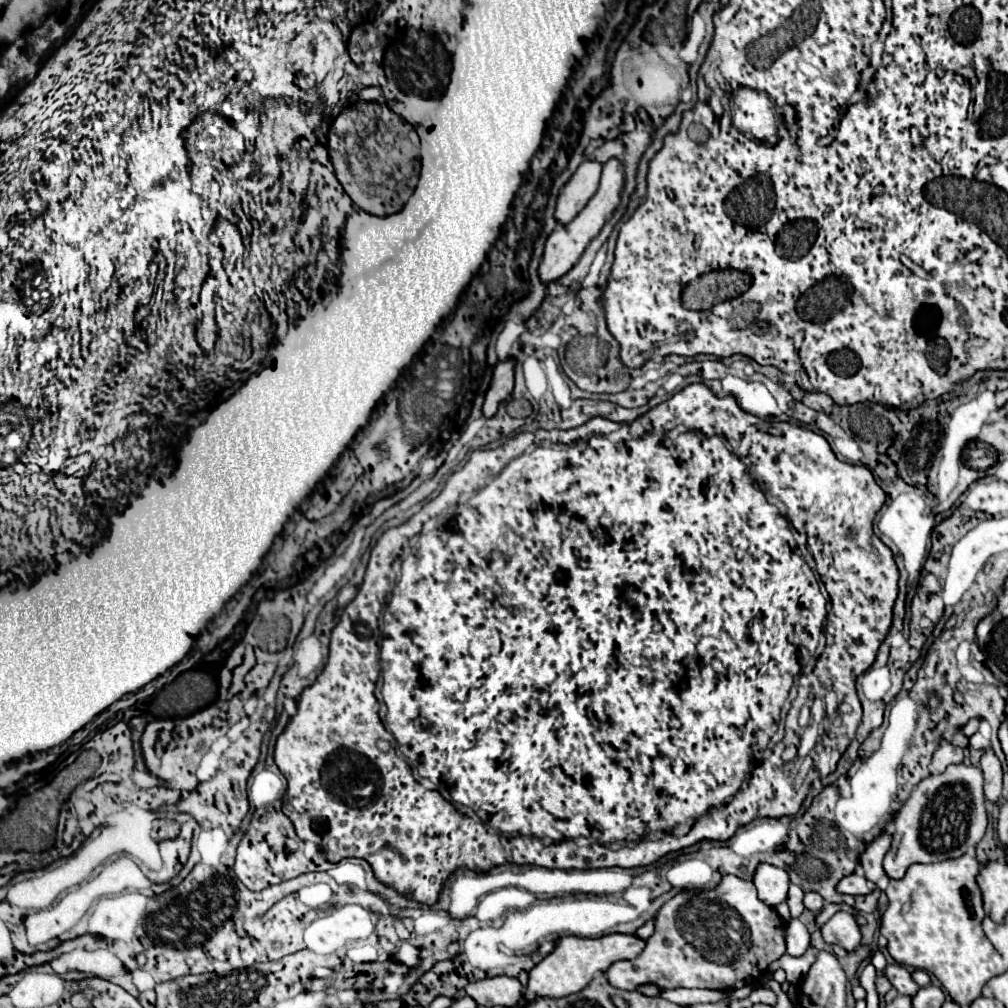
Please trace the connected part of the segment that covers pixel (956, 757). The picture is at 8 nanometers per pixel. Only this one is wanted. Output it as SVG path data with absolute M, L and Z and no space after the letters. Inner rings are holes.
M946 739L940 743L940 747L934 751L932 757L932 771L934 773L944 773L948 765L956 765L962 763L964 759L964 751L960 747L954 747L952 743L948 743Z

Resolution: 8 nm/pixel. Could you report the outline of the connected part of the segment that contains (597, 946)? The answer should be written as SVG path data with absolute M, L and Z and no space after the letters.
M620 933L604 935L598 939L584 939L584 937L572 937L572 935L562 937L556 943L556 949L530 971L530 981L526 985L524 999L526 1001L538 999L538 997L558 999L558 997L568 997L568 995L580 993L594 979L596 973L606 971L616 961L634 959L636 955L640 955L644 945L646 943L642 939L638 939L636 935L620 935Z

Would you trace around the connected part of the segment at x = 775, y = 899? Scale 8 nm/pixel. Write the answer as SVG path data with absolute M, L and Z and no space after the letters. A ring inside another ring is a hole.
M762 863L756 869L754 885L758 889L758 899L770 907L776 907L776 905L786 901L790 879L788 879L788 873L784 869Z

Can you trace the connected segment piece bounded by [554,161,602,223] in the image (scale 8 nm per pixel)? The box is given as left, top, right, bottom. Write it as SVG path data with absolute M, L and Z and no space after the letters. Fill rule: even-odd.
M584 161L574 173L574 177L566 183L564 193L560 195L564 199L560 201L558 197L554 217L564 215L564 223L570 223L586 207L590 197L596 193L598 183L600 183L600 173L602 173L602 163Z

